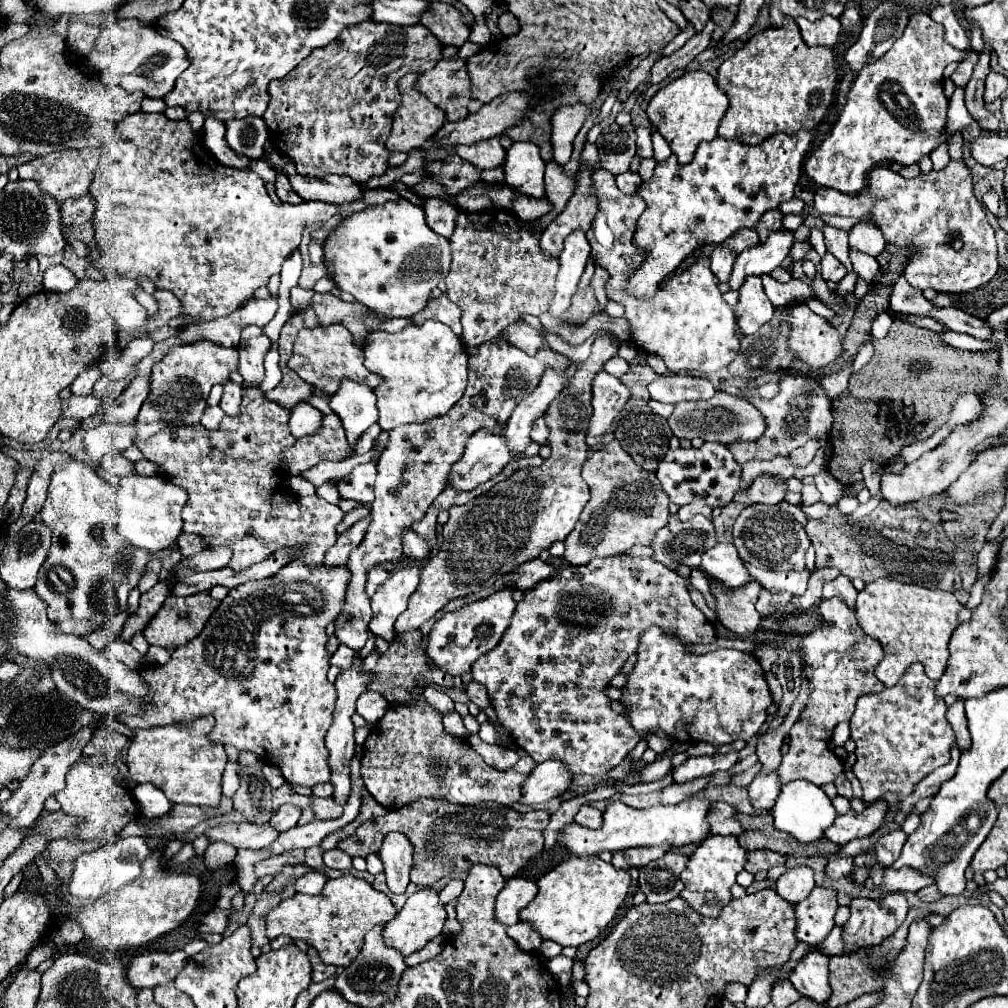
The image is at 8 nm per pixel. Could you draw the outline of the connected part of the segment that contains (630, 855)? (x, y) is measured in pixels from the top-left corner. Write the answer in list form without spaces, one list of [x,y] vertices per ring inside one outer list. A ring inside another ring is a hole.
[[[667,845],[656,847],[635,847],[622,850],[612,854],[612,864],[620,870],[628,870],[628,868],[642,868],[644,864],[658,860],[660,856],[669,850]]]

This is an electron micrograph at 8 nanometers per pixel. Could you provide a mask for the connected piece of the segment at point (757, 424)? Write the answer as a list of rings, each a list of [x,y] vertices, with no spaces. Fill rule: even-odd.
[[[716,392],[710,400],[696,400],[696,402],[680,402],[676,404],[674,412],[668,418],[668,426],[672,434],[680,440],[702,438],[706,442],[736,442],[736,440],[758,440],[764,432],[764,418],[752,404],[748,404],[740,396],[732,396],[726,392]]]

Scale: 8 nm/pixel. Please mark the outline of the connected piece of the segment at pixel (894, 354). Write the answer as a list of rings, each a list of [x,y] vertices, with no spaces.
[[[894,321],[890,332],[880,342],[876,342],[876,356],[870,364],[866,364],[854,378],[848,382],[848,388],[840,398],[832,402],[834,408],[834,426],[830,432],[830,446],[832,446],[832,460],[828,464],[828,472],[842,484],[858,484],[862,480],[862,466],[866,460],[886,464],[900,454],[900,448],[926,440],[938,430],[942,424],[948,422],[950,410],[958,396],[974,392],[984,394],[996,384],[998,376],[998,360],[996,354],[974,354],[956,350],[948,344],[932,346],[932,330],[918,328],[912,324]]]

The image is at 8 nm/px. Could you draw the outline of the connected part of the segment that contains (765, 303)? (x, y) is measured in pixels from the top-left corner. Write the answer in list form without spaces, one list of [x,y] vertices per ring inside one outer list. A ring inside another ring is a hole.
[[[748,276],[748,280],[744,280],[740,288],[740,302],[734,306],[734,314],[742,334],[754,334],[772,318],[774,306],[764,292],[760,276]]]

